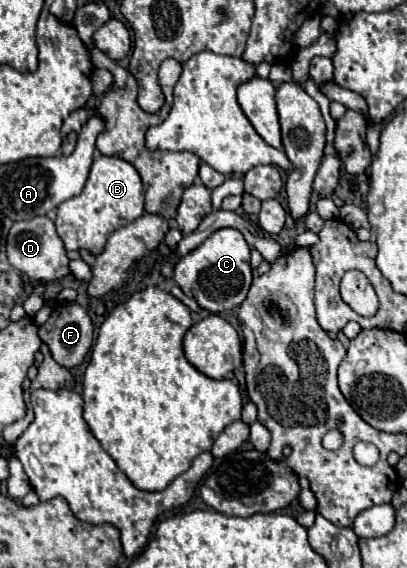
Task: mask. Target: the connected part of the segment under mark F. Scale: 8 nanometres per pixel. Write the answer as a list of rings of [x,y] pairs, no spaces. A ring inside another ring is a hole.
[[[79,303],[55,305],[49,319],[39,327],[39,337],[47,343],[51,357],[71,369],[83,363],[93,343],[93,321]]]

